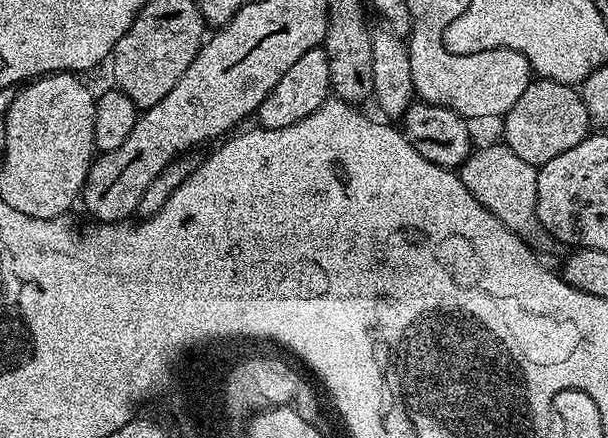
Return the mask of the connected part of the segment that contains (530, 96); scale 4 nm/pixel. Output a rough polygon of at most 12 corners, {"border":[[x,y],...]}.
{"border":[[530,81],[504,144],[536,167],[591,133],[572,85]]}

